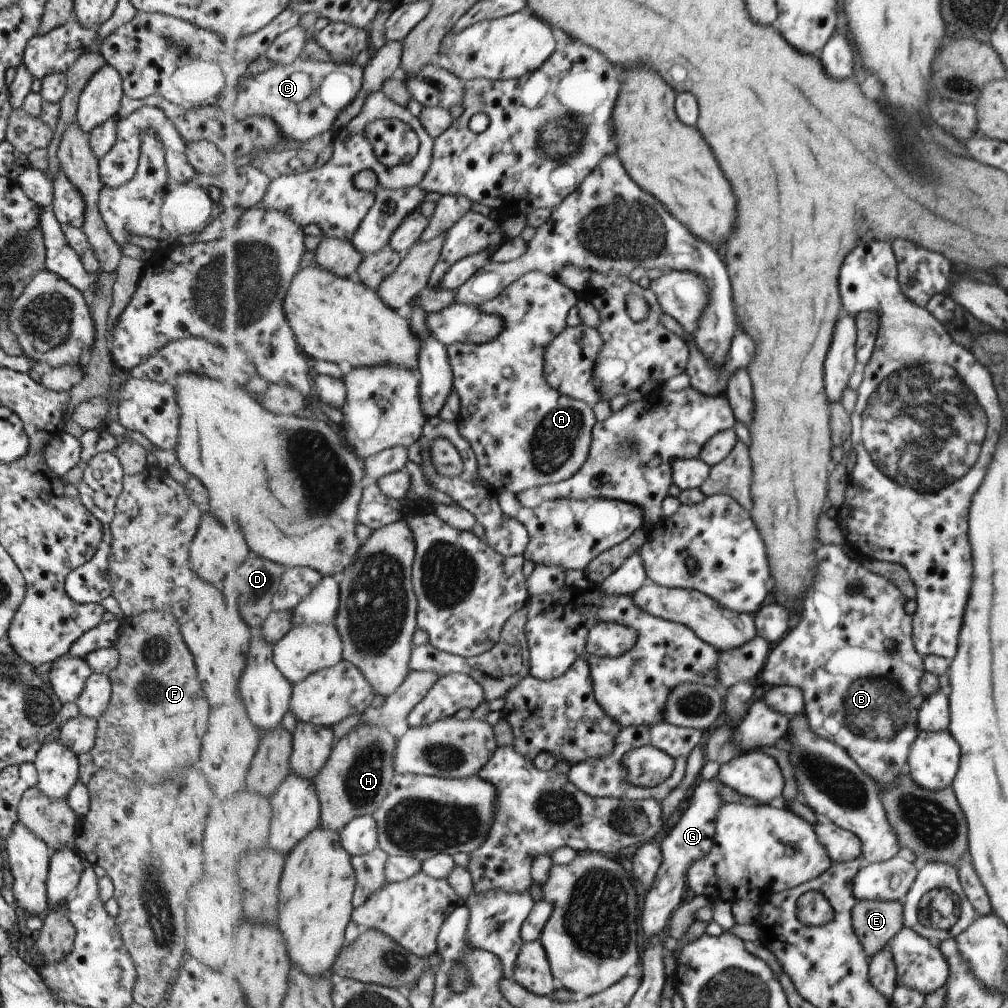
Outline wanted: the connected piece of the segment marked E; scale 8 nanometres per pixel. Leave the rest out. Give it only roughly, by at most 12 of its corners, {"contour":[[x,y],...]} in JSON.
{"contour":[[860,900],[853,924],[869,959],[901,930],[899,901]]}

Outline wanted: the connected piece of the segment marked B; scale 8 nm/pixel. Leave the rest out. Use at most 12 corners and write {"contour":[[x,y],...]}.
{"contour":[[819,548],[765,684],[879,785],[923,702],[909,596]]}

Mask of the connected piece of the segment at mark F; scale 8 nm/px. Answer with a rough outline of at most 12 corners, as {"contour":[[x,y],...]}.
{"contour":[[174,615],[119,621],[90,752],[151,784],[197,760],[208,700]]}

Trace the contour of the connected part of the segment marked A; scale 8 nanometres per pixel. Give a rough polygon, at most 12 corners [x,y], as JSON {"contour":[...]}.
{"contour":[[529,272],[480,305],[493,342],[448,346],[456,423],[500,493],[569,479],[592,406],[546,348],[574,289]]}

